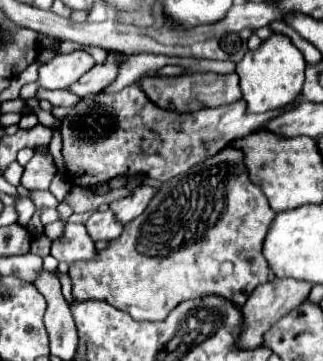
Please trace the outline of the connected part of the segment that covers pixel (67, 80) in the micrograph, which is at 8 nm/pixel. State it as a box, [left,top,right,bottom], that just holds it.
[38,50,94,88]

